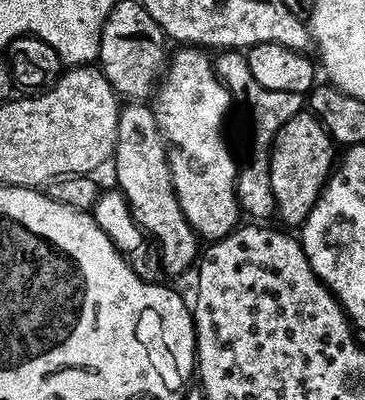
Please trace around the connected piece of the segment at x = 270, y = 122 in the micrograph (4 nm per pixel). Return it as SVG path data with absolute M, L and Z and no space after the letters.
M223 49L214 56L215 71L219 80L227 87L234 106L239 111L239 123L243 126L243 155L238 156L235 173L235 192L239 202L239 210L251 221L267 221L275 215L275 198L273 185L269 181L269 161L271 160L271 146L275 134L289 121L289 117L304 110L303 95L289 93L281 89L265 89L249 73L249 61L246 54L239 49Z

